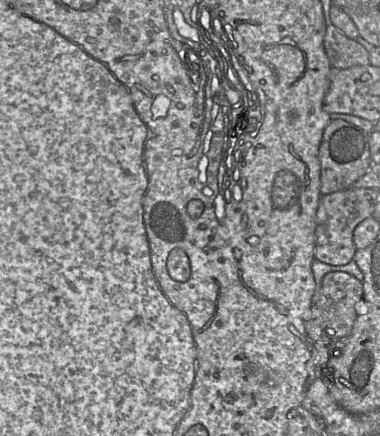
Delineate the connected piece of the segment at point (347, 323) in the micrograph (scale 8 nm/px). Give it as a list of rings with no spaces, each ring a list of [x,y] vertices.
[[[332,271],[324,276],[317,305],[325,331],[332,340],[350,335],[362,301],[363,284],[352,274]]]

